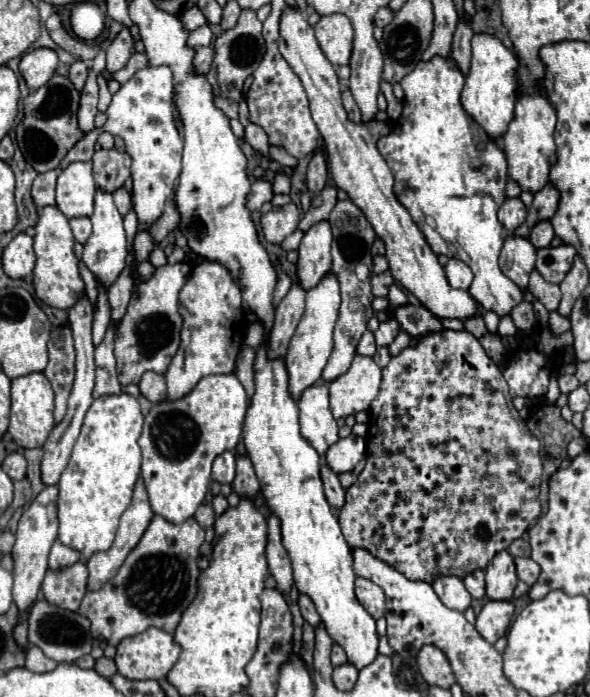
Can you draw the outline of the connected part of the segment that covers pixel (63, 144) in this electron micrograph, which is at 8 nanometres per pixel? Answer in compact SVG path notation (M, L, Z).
M54 75L44 87L32 91L24 101L24 119L16 127L16 141L26 161L38 171L46 173L60 165L64 155L80 141L80 127L76 127L76 111L80 103L80 91L68 77Z

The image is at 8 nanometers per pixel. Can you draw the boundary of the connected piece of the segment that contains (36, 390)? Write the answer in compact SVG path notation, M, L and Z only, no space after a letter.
M30 373L12 379L12 411L10 411L8 433L12 435L16 445L24 449L42 447L54 427L52 411L54 411L54 391L44 373Z

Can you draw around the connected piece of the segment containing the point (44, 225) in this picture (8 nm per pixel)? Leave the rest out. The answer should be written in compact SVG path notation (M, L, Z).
M46 205L38 211L36 235L34 235L34 251L36 251L36 267L34 267L34 289L36 295L50 307L70 309L84 295L84 281L80 275L80 259L74 253L74 235L68 225L68 217L56 207Z

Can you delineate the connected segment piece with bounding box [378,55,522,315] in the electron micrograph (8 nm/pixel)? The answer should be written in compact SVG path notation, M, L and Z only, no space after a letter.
M434 55L430 61L420 61L412 73L408 73L400 85L404 89L404 109L394 125L394 131L380 137L378 151L386 159L394 175L394 193L398 201L408 209L414 223L424 233L430 249L436 255L460 257L474 271L474 281L468 293L486 309L498 315L510 315L510 311L522 301L522 291L500 271L498 255L504 245L504 227L500 225L496 211L506 199L508 165L504 151L488 133L462 109L460 91L464 87L464 73L450 57Z

